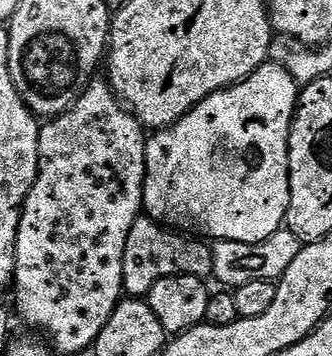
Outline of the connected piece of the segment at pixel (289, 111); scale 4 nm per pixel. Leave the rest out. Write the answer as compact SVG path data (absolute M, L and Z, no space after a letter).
M268 63L253 75L209 95L175 125L147 138L143 184L146 216L169 229L203 239L233 243L261 243L284 228L289 211L289 135L301 86L283 65Z

